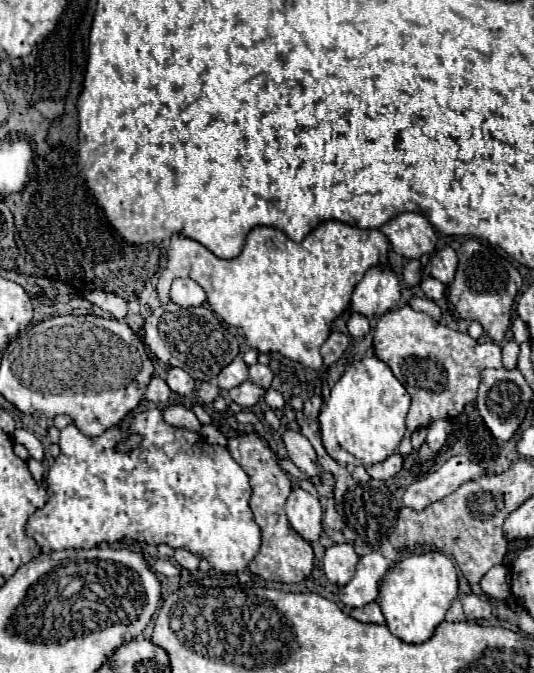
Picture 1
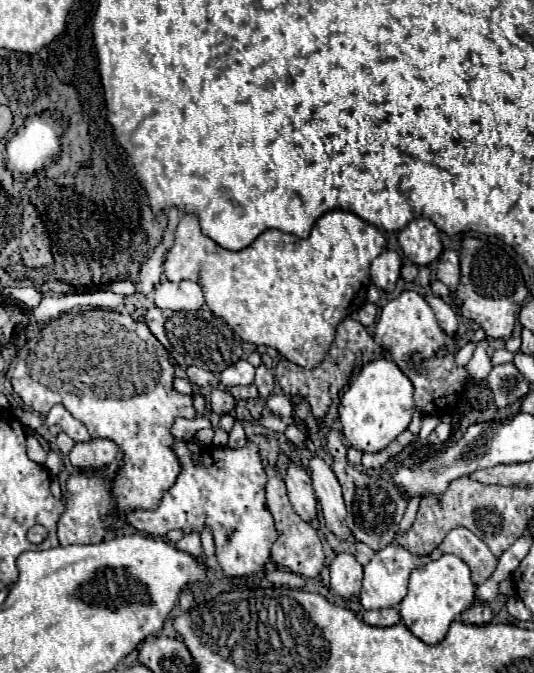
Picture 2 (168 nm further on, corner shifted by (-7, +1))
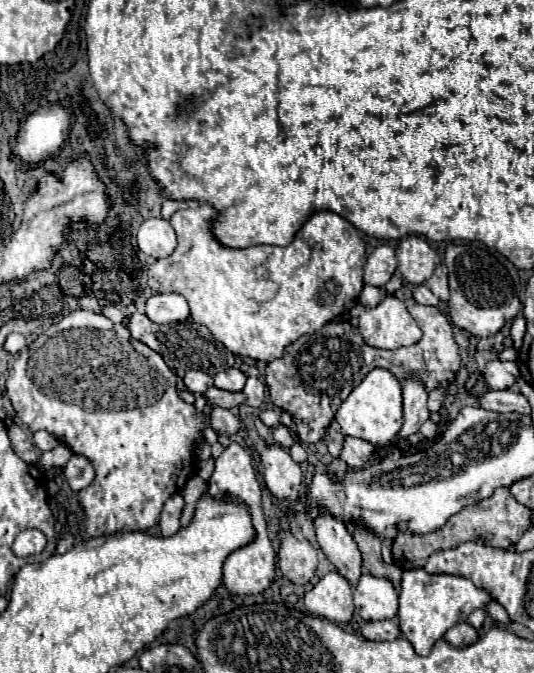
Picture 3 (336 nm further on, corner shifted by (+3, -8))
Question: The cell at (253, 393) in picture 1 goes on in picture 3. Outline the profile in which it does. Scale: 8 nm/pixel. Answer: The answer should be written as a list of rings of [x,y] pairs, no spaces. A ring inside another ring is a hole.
[[[210,387],[206,391],[206,397],[216,407],[224,407],[224,409],[232,409],[232,407],[238,407],[240,403],[244,403],[244,393],[230,393],[230,391],[224,391],[218,387]]]

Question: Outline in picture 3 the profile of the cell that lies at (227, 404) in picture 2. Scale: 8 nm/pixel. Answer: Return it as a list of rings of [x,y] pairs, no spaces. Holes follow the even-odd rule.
[[[214,407],[212,413],[210,413],[210,427],[212,427],[218,435],[222,435],[222,433],[234,435],[234,433],[238,433],[238,429],[240,429],[240,421],[238,421],[238,417],[236,417],[232,411],[222,409],[222,407]]]

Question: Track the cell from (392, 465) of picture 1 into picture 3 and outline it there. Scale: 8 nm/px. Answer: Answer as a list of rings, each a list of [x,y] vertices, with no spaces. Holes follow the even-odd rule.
[[[344,437],[344,443],[342,443],[342,453],[340,453],[340,459],[352,467],[352,469],[358,469],[358,467],[364,467],[364,463],[368,461],[368,457],[372,455],[374,447],[364,441],[364,439],[358,439],[358,437]]]

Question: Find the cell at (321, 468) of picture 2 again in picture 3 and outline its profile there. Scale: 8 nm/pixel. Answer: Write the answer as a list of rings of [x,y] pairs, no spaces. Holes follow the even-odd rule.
[[[320,513],[320,517],[314,521],[314,527],[324,555],[334,563],[338,573],[346,577],[352,587],[356,587],[362,575],[362,557],[346,525],[326,513]]]

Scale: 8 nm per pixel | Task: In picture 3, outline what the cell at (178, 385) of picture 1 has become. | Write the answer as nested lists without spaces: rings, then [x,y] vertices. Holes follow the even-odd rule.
[[[188,371],[186,377],[184,377],[184,385],[194,395],[204,395],[206,389],[212,387],[212,377],[206,375],[206,373],[202,373],[202,371]]]

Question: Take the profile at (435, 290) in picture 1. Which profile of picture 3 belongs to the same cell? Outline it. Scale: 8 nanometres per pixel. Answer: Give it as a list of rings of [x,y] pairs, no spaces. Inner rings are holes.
[[[418,285],[418,287],[414,289],[414,295],[412,295],[412,297],[414,297],[414,301],[420,303],[420,305],[434,305],[434,307],[436,307],[436,305],[440,303],[440,299],[434,297],[432,291],[430,291],[426,285]]]

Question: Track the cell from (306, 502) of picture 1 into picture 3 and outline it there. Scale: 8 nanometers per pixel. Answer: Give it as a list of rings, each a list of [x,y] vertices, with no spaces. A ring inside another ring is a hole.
[[[278,443],[266,445],[260,459],[262,459],[266,487],[280,501],[286,501],[288,507],[294,507],[300,497],[300,481],[302,481],[300,465],[292,461],[290,453],[282,449]]]

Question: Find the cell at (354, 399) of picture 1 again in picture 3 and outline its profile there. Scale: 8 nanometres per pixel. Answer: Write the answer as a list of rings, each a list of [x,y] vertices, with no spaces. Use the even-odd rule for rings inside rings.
[[[372,369],[364,381],[352,389],[348,399],[340,405],[336,421],[344,435],[360,437],[372,445],[386,445],[402,427],[402,387],[388,369]]]

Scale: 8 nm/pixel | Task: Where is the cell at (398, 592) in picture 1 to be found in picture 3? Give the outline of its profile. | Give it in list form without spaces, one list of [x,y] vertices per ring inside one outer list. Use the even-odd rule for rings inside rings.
[[[424,569],[404,571],[400,587],[402,587],[400,589],[400,611],[398,611],[400,629],[402,629],[402,635],[412,643],[418,655],[430,653],[432,645],[438,639],[442,639],[442,635],[450,627],[466,621],[474,609],[484,607],[490,601],[490,595],[482,589],[476,589],[474,583],[466,577],[428,575]]]

